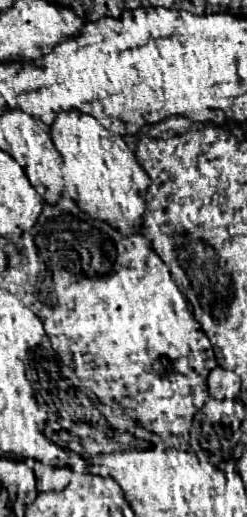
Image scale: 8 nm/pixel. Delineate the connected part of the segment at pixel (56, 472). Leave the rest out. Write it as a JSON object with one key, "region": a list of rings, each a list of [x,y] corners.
{"region":[[[33,462],[33,472],[37,476],[37,490],[47,492],[47,490],[63,490],[69,480],[71,480],[71,470],[69,468],[49,468],[39,462]]]}

